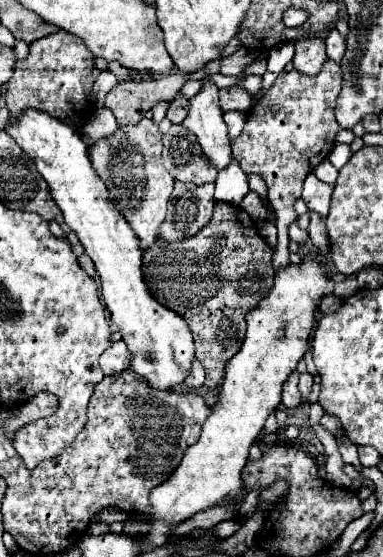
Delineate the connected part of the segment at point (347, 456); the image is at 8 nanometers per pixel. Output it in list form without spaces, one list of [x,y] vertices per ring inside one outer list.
[[[340,435],[336,438],[338,450],[340,451],[342,460],[345,464],[350,464],[355,467],[356,470],[360,471],[362,466],[360,465],[357,446],[346,437],[346,435]]]

